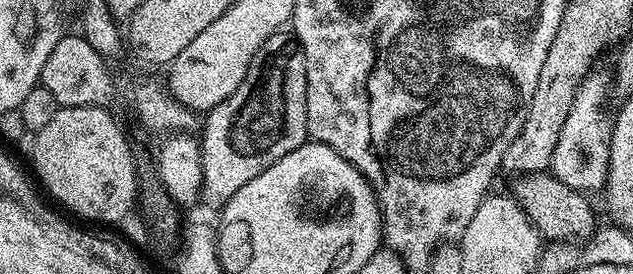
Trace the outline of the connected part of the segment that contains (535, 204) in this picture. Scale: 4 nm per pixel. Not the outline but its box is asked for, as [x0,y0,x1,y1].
[512,171,594,242]

